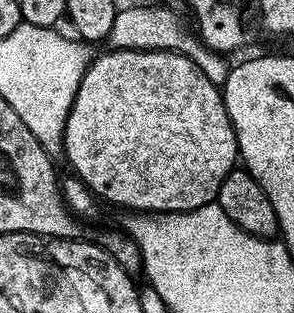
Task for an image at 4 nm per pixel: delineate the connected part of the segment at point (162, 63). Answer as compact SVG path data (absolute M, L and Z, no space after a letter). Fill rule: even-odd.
M111 49L106 52L101 54L100 57L98 54L85 71L85 75L77 87L73 107L69 111L69 119L65 123L62 156L67 157L68 163L71 164L70 172L74 176L80 177L100 202L106 203L108 201L111 205L120 205L123 211L184 213L185 211L193 211L197 207L212 204L218 198L221 183L225 183L225 179L231 174L232 169L236 168L237 162L240 160L235 128L227 114L220 86L210 82L185 55L177 55L169 51L153 51L152 49L146 49L145 51Z

